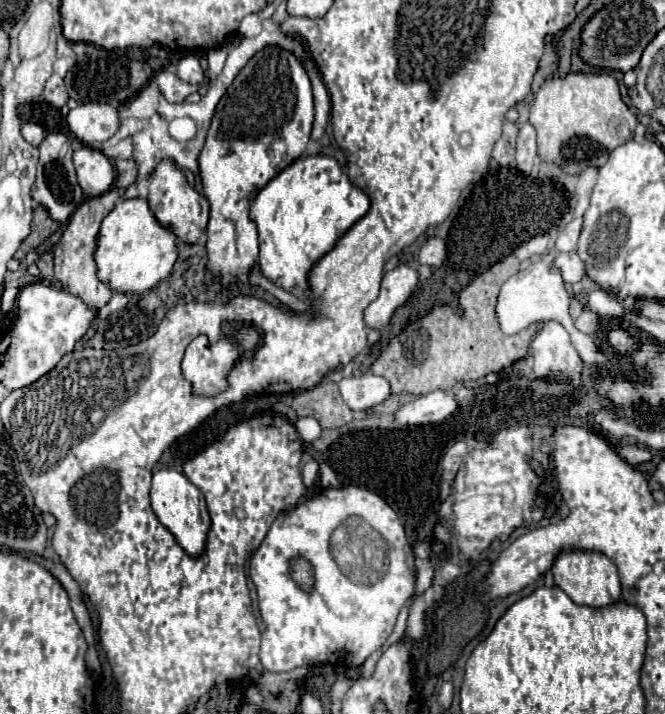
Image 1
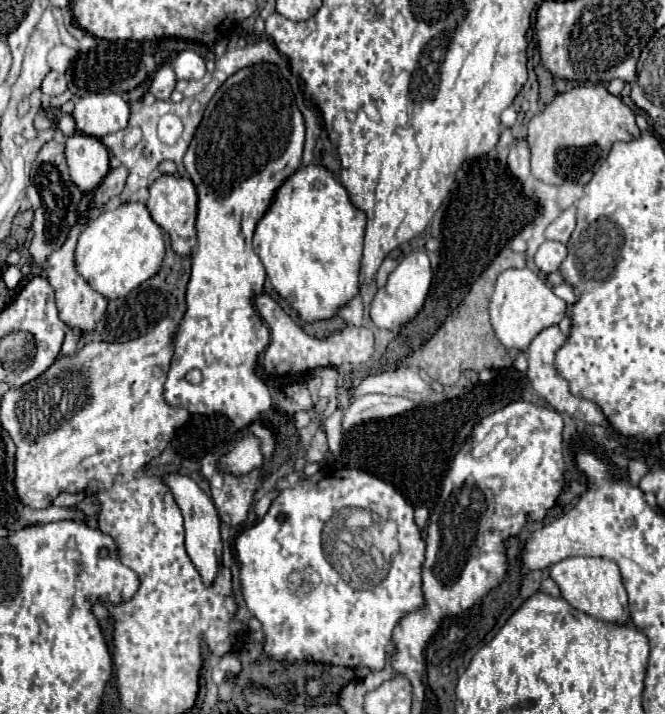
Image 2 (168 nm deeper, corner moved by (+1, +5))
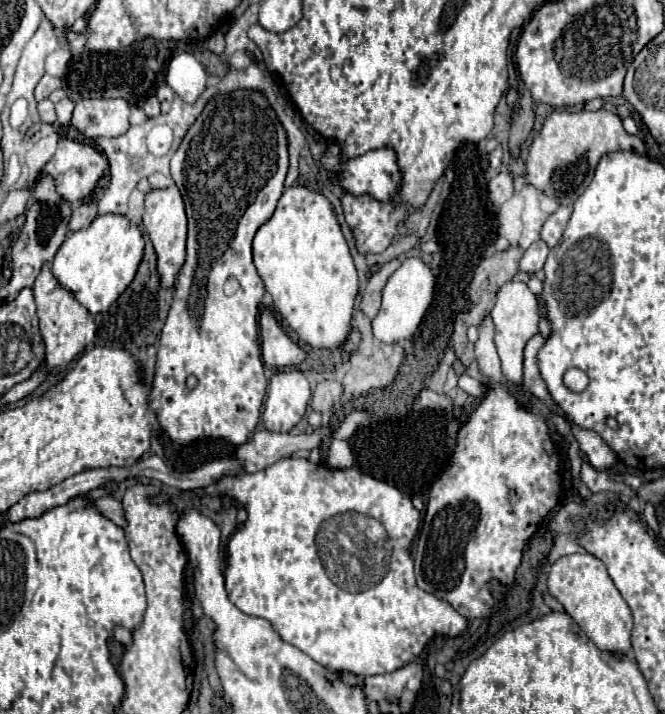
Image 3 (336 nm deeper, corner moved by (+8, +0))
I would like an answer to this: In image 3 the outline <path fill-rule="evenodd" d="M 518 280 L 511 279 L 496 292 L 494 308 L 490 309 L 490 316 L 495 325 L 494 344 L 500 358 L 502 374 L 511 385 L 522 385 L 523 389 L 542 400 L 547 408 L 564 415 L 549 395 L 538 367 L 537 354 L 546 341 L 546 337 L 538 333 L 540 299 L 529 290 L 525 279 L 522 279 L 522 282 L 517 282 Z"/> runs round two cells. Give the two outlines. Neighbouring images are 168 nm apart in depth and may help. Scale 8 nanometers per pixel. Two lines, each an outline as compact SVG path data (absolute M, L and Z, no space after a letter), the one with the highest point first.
M517 278L511 279L496 292L494 308L490 309L490 316L495 325L494 344L500 358L502 374L513 386L522 385L525 345L532 336L538 334L540 321L540 299L529 290L525 279L522 279L522 282L517 282L518 280Z
M535 334L527 341L524 349L524 375L522 388L527 390L531 395L543 401L544 405L549 409L554 409L558 414L564 415L564 412L559 409L559 406L549 395L547 385L545 384L538 367L537 354L539 349L545 344L546 337L541 334Z

